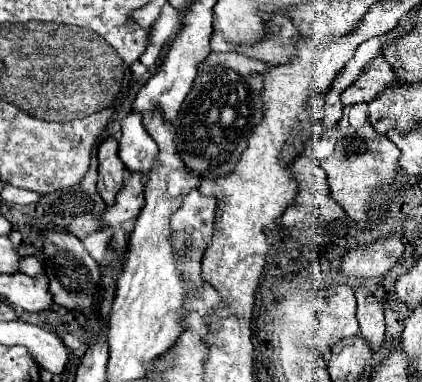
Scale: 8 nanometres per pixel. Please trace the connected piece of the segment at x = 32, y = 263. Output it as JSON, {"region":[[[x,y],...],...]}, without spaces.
{"region":[[[28,255],[28,257],[24,257],[24,259],[18,263],[18,271],[32,277],[32,275],[36,275],[36,273],[42,273],[42,271],[44,271],[44,265],[42,265],[42,261],[38,261],[36,257]]]}

